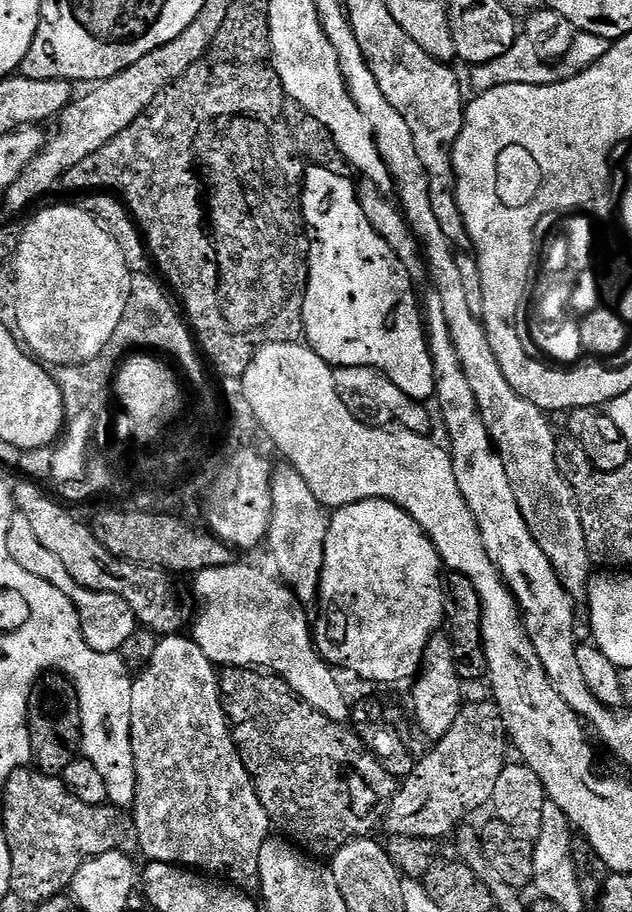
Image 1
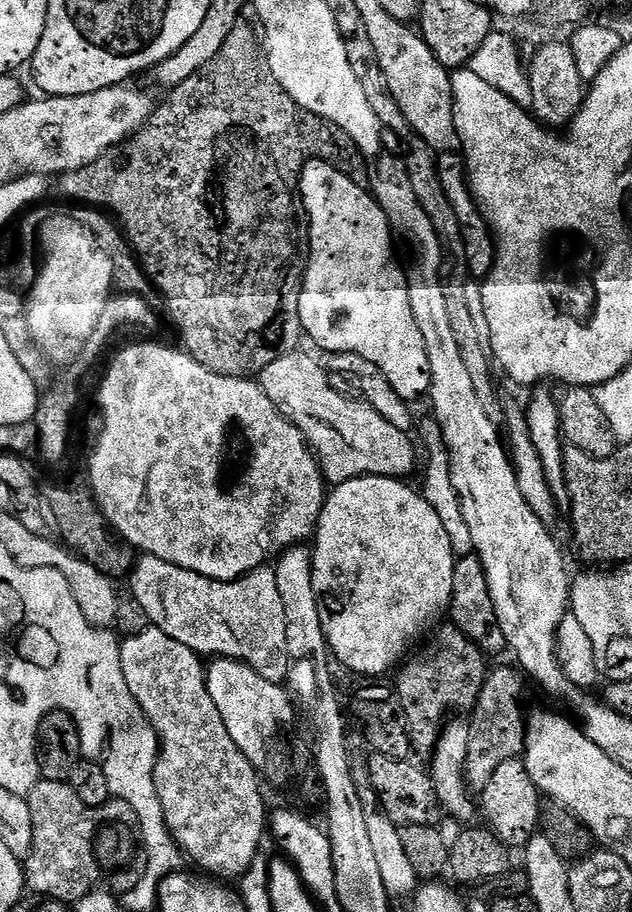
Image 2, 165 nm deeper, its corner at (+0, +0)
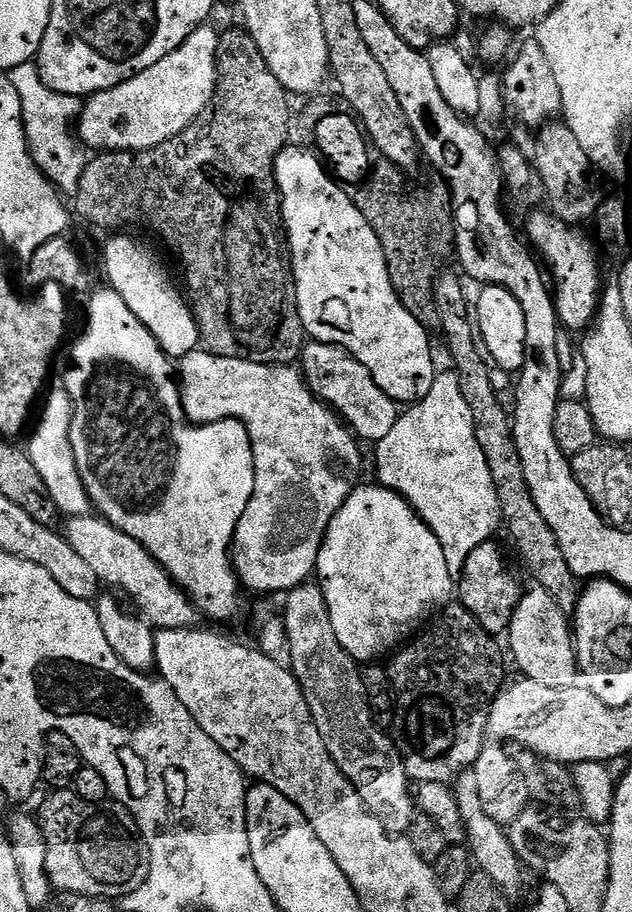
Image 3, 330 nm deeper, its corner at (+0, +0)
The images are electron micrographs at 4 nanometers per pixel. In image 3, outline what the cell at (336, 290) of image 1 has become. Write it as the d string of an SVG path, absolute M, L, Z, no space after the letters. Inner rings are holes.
M285 146L278 154L276 187L280 189L280 215L294 257L292 276L296 280L296 297L307 335L323 344L337 344L346 349L370 370L374 382L401 406L407 405L412 396L430 394L438 371L438 364L432 357L432 341L426 330L417 327L418 318L396 293L378 234L374 234L359 212L353 197L344 193L345 189L330 175L325 161L315 151L292 147Z

